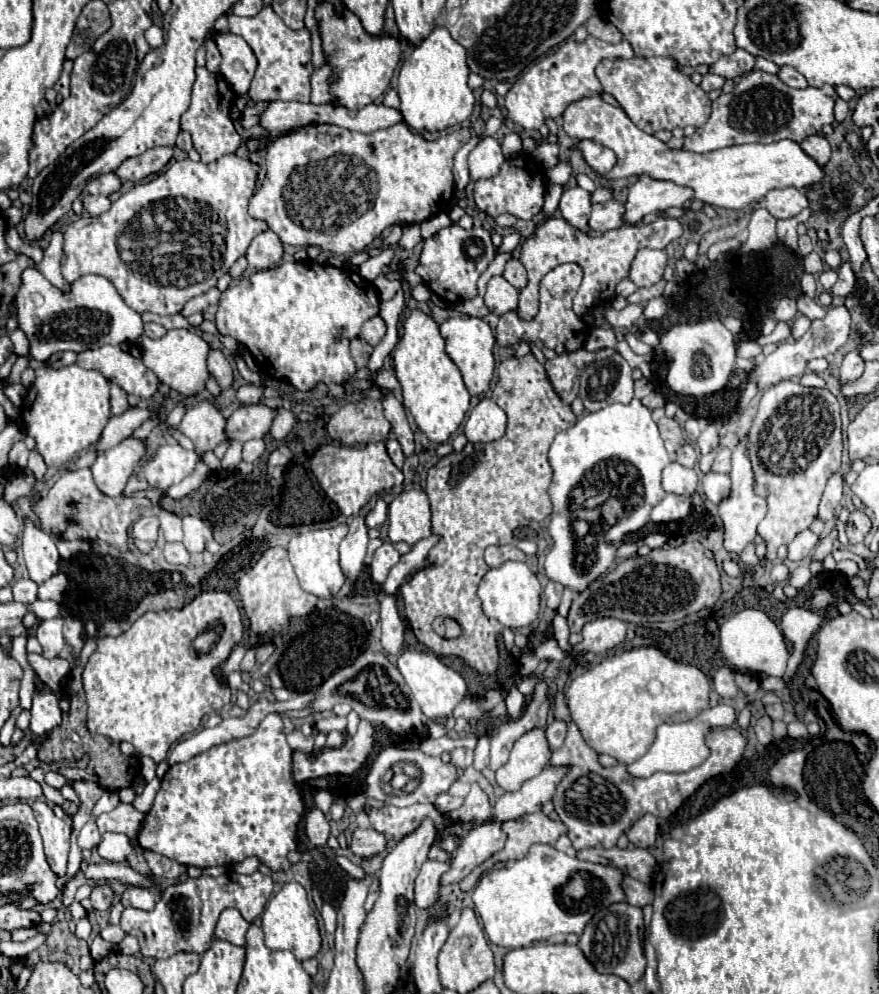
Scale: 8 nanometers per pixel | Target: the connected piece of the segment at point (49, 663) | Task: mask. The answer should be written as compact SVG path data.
M27 654L27 660L29 660L31 668L35 670L35 674L51 690L59 690L71 672L71 662L67 662L63 658L61 660L47 660L47 658L41 658L39 654Z

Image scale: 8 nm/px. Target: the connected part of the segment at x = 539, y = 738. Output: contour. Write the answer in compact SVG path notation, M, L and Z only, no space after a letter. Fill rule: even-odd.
M533 728L513 744L507 764L497 770L497 784L505 792L515 792L523 782L535 778L547 766L549 758L551 750L547 746L545 732L541 728Z

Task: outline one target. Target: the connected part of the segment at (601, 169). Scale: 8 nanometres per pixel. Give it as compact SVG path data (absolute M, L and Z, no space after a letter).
M581 140L581 142L577 142L577 144L575 144L575 150L579 150L581 156L583 156L583 160L585 160L595 172L599 172L599 174L607 174L607 172L613 168L613 164L615 164L615 154L613 154L609 148L599 146L599 144L591 142L591 140Z

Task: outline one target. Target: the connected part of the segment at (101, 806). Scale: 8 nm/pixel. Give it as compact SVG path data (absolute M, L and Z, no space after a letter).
M105 790L105 794L97 800L95 808L93 808L93 816L101 816L103 812L111 812L113 808L117 808L117 804L121 804L119 794L115 790Z

